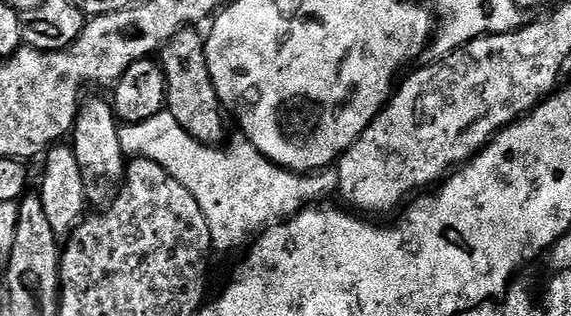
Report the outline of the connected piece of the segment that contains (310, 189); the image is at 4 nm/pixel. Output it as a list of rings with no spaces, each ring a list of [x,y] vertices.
[[[166,111],[145,119],[145,123],[120,124],[119,134],[128,158],[144,157],[165,167],[197,199],[197,207],[201,207],[205,223],[211,228],[211,248],[216,254],[227,253],[238,245],[246,246],[268,225],[285,221],[312,203],[322,202],[319,201],[322,197],[339,192],[338,168],[328,167],[308,174],[282,169],[261,155],[242,135],[236,135],[222,147],[203,145]]]

